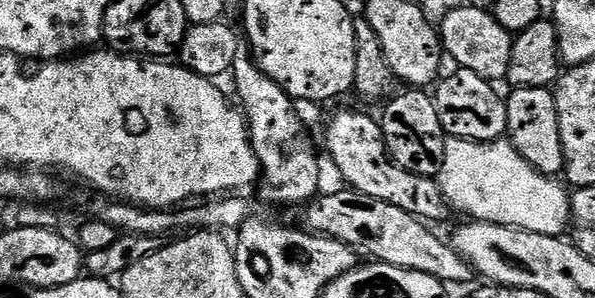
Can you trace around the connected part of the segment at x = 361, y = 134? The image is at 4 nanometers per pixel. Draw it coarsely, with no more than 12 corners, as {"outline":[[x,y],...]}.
{"outline":[[343,109],[323,137],[350,188],[424,223],[452,216],[436,178],[398,169],[383,126]]}

